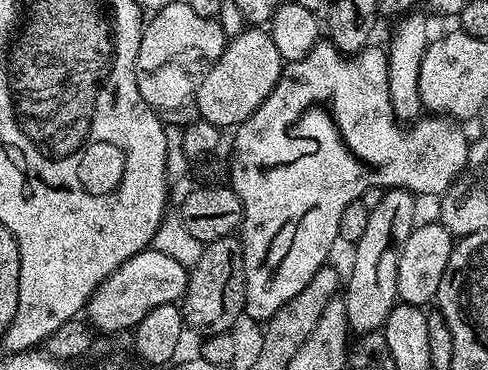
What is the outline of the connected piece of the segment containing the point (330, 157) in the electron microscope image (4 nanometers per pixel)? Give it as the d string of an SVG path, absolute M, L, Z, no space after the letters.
M320 42L305 58L290 61L285 68L285 78L277 82L277 86L257 106L257 110L245 123L238 125L234 129L235 153L229 156L231 165L230 187L234 188L237 195L241 198L243 207L243 222L241 225L241 239L243 242L243 269L245 270L245 282L247 283L247 303L245 305L246 315L252 316L255 320L266 322L281 310L287 302L297 298L305 286L309 286L309 278L317 274L328 263L330 247L335 239L339 238L339 227L341 226L341 214L345 206L349 206L353 201L366 197L366 192L370 188L382 189L384 186L394 186L396 188L406 188L412 194L423 196L442 197L444 192L448 192L455 184L455 181L464 175L468 167L467 153L469 151L469 139L462 132L460 125L454 119L442 114L434 118L420 118L410 126L404 126L395 119L395 111L389 98L389 82L387 81L387 53L381 47L368 46L362 52L348 58L340 52L334 44L330 42Z

